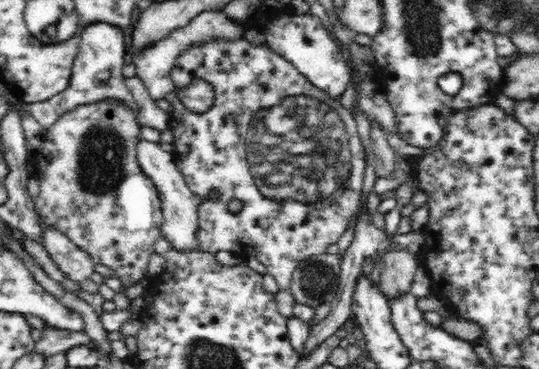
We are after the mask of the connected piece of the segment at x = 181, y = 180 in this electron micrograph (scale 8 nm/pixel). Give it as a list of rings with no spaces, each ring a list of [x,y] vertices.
[[[139,138],[137,145],[137,160],[142,171],[152,178],[161,202],[163,222],[161,234],[171,245],[175,252],[194,252],[200,250],[200,240],[198,240],[198,209],[201,199],[189,189],[185,177],[178,170],[177,162],[173,153],[162,151],[159,144],[145,142]]]

